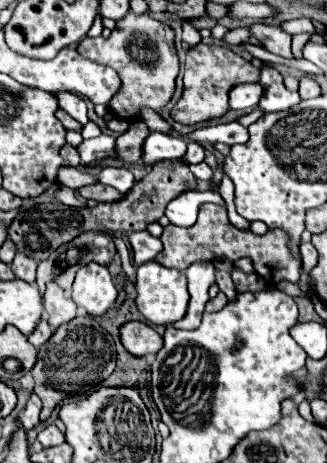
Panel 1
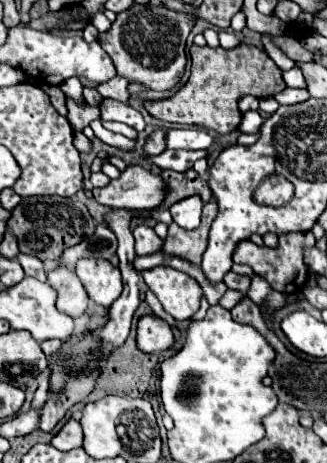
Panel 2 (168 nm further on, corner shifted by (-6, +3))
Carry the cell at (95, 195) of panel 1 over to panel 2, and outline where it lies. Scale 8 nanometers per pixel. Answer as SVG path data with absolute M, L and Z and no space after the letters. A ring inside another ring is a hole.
M128 165L118 179L110 181L106 187L96 187L92 193L100 205L112 209L150 211L164 203L168 187L164 187L160 175L140 165Z

